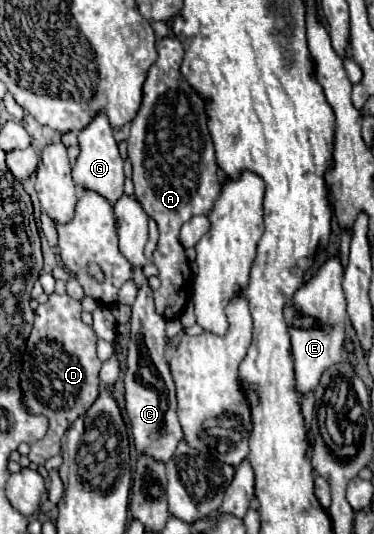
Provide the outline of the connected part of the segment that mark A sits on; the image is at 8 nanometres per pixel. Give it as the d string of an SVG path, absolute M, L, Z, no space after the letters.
M172 36L158 40L156 46L158 60L148 72L142 106L132 120L128 156L134 168L134 198L142 204L142 210L148 214L148 218L156 220L160 232L152 258L160 270L158 278L162 282L154 292L156 312L166 320L174 320L182 316L188 304L194 278L184 254L184 246L178 240L180 228L192 216L210 212L210 208L214 208L214 200L218 200L222 186L218 180L214 146L206 128L204 100L188 86L188 82L180 74L184 48Z

